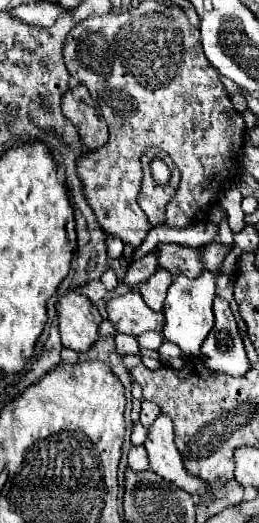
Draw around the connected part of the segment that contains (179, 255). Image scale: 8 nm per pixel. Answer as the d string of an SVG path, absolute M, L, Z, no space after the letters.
M209 242L201 248L179 246L179 244L159 244L159 266L173 272L185 274L187 278L197 278L201 270L209 270L219 276L223 256L217 254L217 244Z

